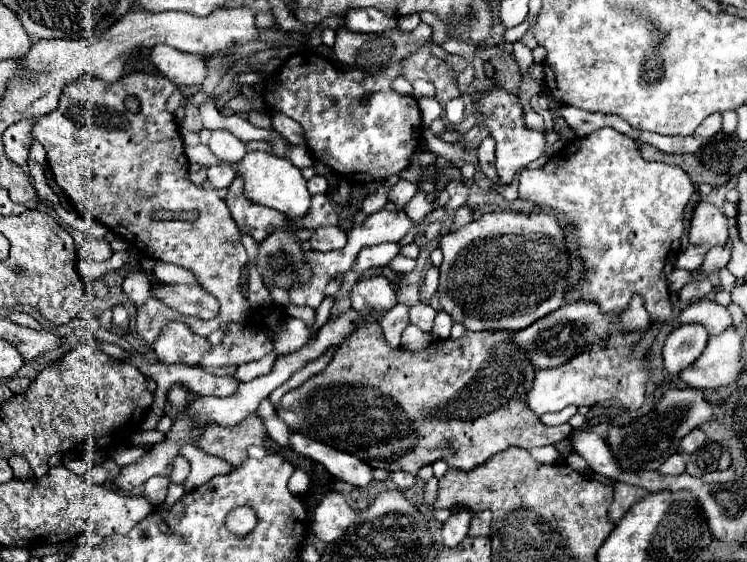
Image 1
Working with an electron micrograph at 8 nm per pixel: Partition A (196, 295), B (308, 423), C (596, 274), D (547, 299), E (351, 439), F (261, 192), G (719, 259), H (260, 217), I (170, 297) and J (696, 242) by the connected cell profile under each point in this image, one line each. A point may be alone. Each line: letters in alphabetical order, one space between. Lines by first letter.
A I
B E
C
D
F
G
H
J

